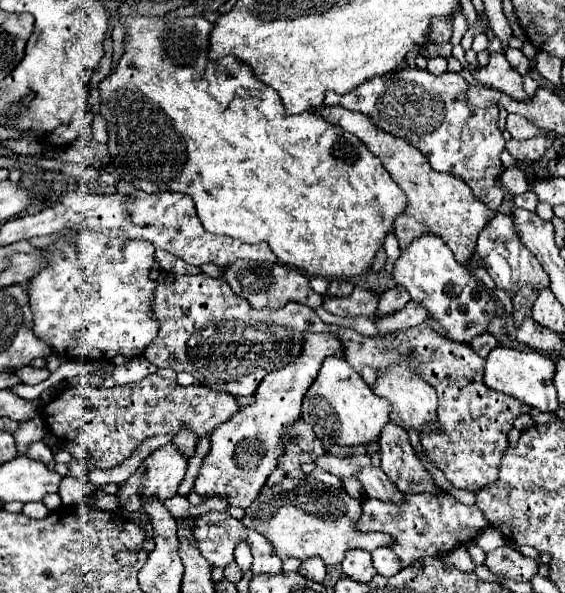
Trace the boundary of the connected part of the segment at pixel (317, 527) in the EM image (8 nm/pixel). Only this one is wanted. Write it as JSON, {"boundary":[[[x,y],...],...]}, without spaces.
{"boundary":[[[284,478],[280,484],[272,486],[272,488],[264,488],[260,492],[260,496],[252,502],[252,506],[246,508],[246,516],[242,518],[244,526],[260,532],[274,548],[274,552],[284,560],[284,558],[298,558],[300,562],[312,558],[312,556],[320,556],[324,560],[326,566],[336,566],[344,560],[344,554],[348,550],[354,548],[362,548],[362,550],[376,550],[380,546],[392,546],[392,536],[388,534],[366,534],[360,532],[356,528],[356,522],[362,516],[362,502],[354,500],[352,496],[348,496],[348,492],[344,488],[334,488],[334,486],[326,486],[316,478],[308,478],[308,480],[292,480],[292,478]]]}

